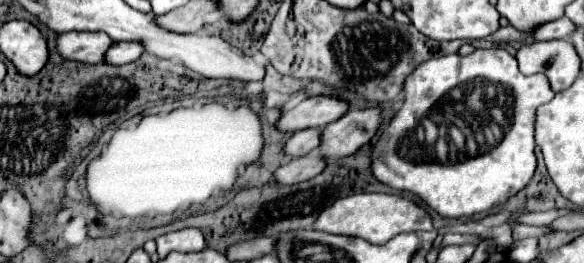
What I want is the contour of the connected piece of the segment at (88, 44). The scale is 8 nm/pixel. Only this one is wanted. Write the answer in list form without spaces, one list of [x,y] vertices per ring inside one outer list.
[[[70,31],[56,37],[56,49],[62,59],[80,63],[100,63],[112,39],[104,33],[80,33]]]

